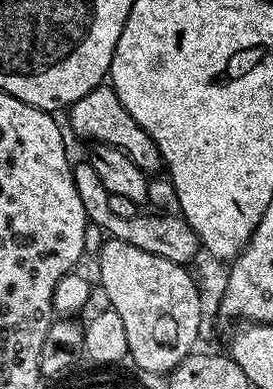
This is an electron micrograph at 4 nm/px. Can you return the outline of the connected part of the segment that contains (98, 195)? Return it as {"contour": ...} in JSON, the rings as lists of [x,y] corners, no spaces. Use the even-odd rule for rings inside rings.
{"contour":[[[81,160],[73,166],[75,192],[79,192],[79,200],[83,204],[83,212],[90,223],[93,222],[101,230],[106,230],[109,238],[118,238],[127,244],[132,244],[142,252],[151,252],[151,256],[163,256],[163,260],[189,264],[189,261],[199,254],[197,234],[186,224],[184,218],[173,214],[145,214],[139,212],[135,216],[115,216],[111,212],[108,192],[101,186],[99,175],[87,160]]]}

